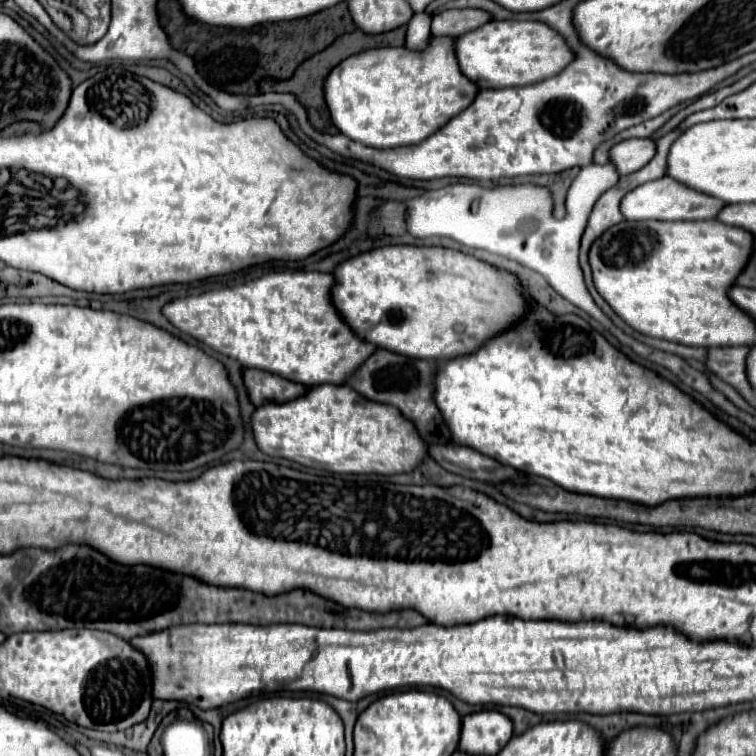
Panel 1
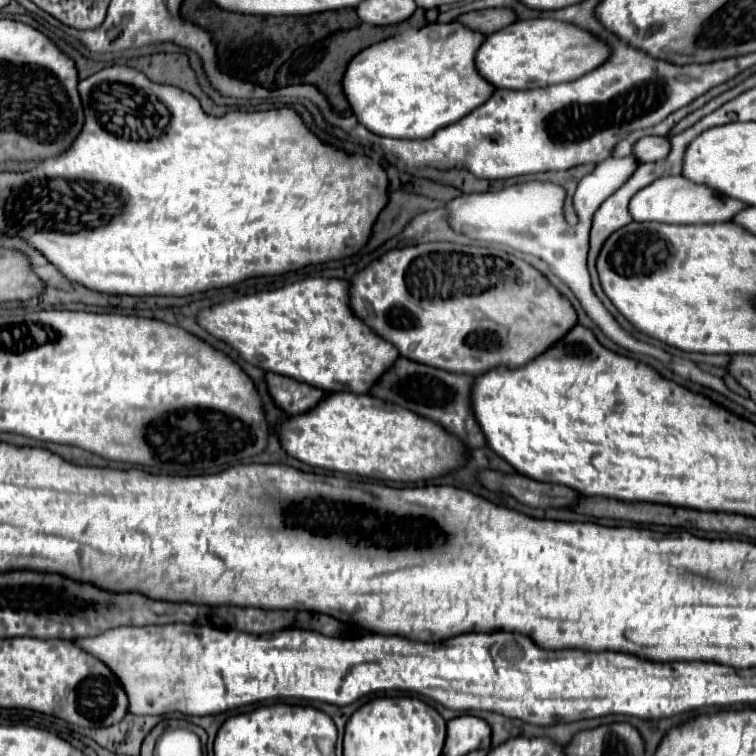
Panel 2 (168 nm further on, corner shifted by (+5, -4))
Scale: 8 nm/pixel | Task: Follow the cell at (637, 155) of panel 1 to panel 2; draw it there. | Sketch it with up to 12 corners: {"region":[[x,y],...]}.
{"region":[[643,137],[635,145],[639,163],[665,159],[669,137]]}

